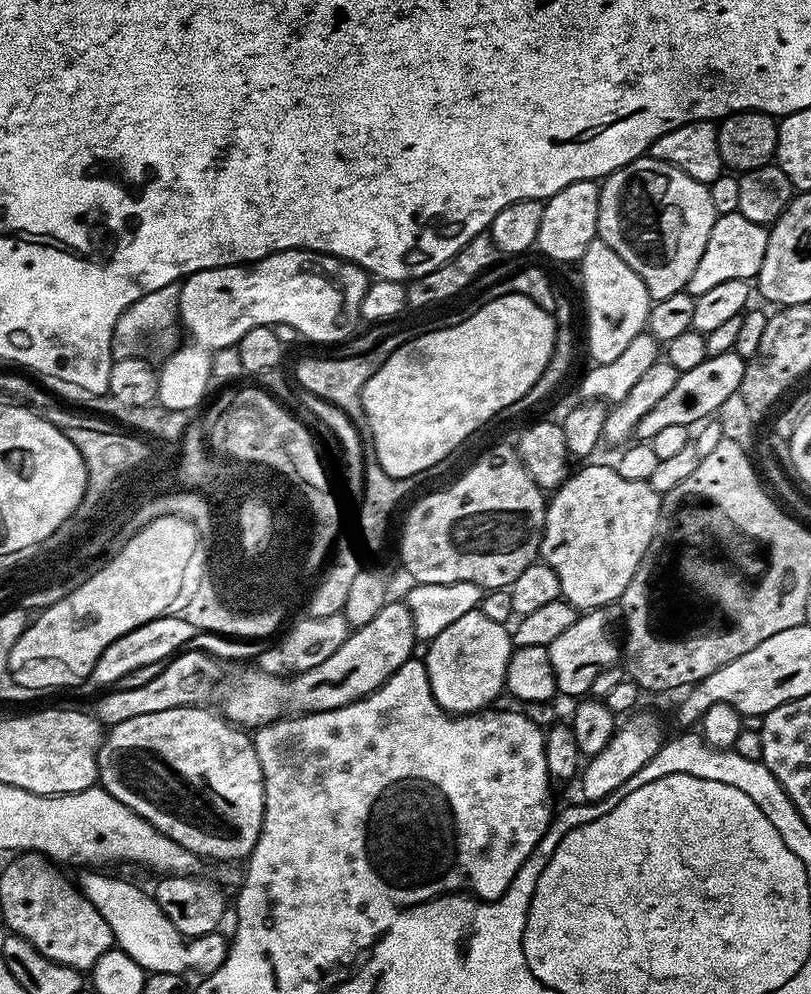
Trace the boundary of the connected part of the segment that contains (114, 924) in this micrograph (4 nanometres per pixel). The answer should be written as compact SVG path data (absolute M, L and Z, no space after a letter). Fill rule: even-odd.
M84 870L78 879L81 892L106 918L106 926L110 926L115 947L120 948L138 966L151 974L154 972L183 973L189 967L190 957L185 937L178 930L174 930L174 922L162 914L155 895L143 892L136 884L128 880L119 880L116 876L103 876L100 870Z

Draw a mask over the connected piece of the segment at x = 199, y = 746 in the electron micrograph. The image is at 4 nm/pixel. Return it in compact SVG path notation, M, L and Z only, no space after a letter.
M208 706L158 710L154 714L138 714L138 718L130 718L127 722L111 725L107 729L104 739L100 741L100 749L96 755L100 771L98 784L99 787L105 788L111 796L118 798L118 802L130 806L130 810L134 810L142 818L146 818L146 822L150 822L158 831L166 834L166 838L178 842L178 846L190 850L197 858L204 859L205 856L208 860L240 860L240 862L244 862L254 850L258 836L262 834L262 822L264 821L262 766L258 762L253 737L243 727L229 722L219 711L216 712L211 712Z

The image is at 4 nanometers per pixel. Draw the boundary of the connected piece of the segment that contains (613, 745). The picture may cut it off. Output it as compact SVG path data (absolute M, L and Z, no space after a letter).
M639 712L627 717L625 719L627 721L625 723L623 721L617 727L607 747L585 763L579 777L580 790L583 794L581 797L585 801L596 803L604 800L632 778L646 762L654 758L654 754L661 748L664 737L662 737L662 726L657 716L650 712Z

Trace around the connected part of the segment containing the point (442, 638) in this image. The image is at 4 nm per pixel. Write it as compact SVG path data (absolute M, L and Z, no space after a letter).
M474 611L470 614L462 614L451 626L446 626L442 634L435 636L427 645L428 657L423 657L422 663L428 671L430 690L438 702L438 706L446 712L453 714L471 714L483 712L499 698L500 692L505 691L504 679L506 678L506 666L512 657L512 633L505 625L493 622L486 618L486 614Z

